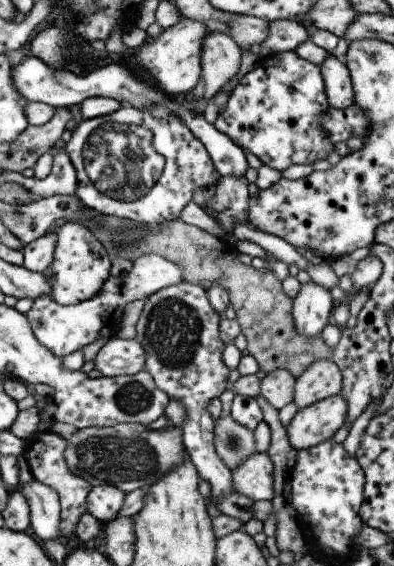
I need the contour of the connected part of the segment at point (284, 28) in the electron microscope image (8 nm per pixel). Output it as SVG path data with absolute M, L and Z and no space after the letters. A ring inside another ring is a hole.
M275 20L270 22L267 39L260 43L256 52L259 57L263 57L276 52L295 51L310 37L307 27L295 20Z

